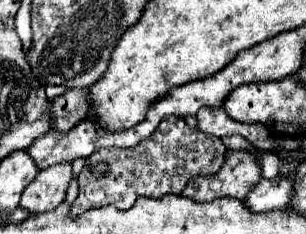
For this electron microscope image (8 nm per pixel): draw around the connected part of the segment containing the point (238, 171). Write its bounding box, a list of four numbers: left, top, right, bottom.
[183,151,261,201]

